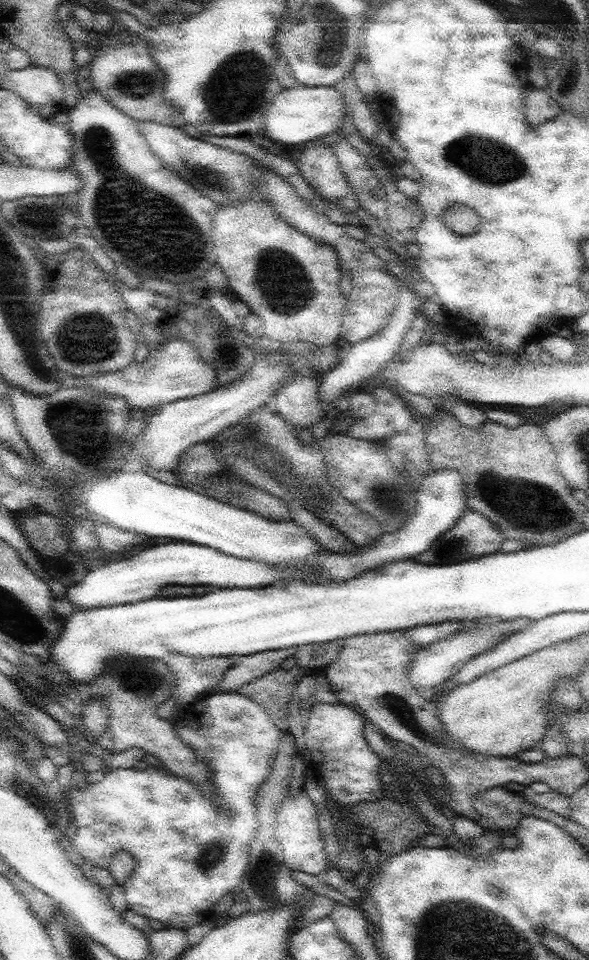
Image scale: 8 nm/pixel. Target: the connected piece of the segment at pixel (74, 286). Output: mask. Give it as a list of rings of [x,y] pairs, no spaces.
[[[23,234],[19,238],[33,250],[37,264],[43,270],[41,298],[37,304],[37,326],[45,342],[45,348],[49,350],[59,372],[63,372],[65,376],[97,376],[105,372],[117,372],[129,366],[133,362],[133,350],[137,346],[139,334],[129,330],[125,322],[127,304],[117,284],[95,264],[95,260],[81,246],[73,246],[63,254],[47,254],[33,238],[27,238]]]

